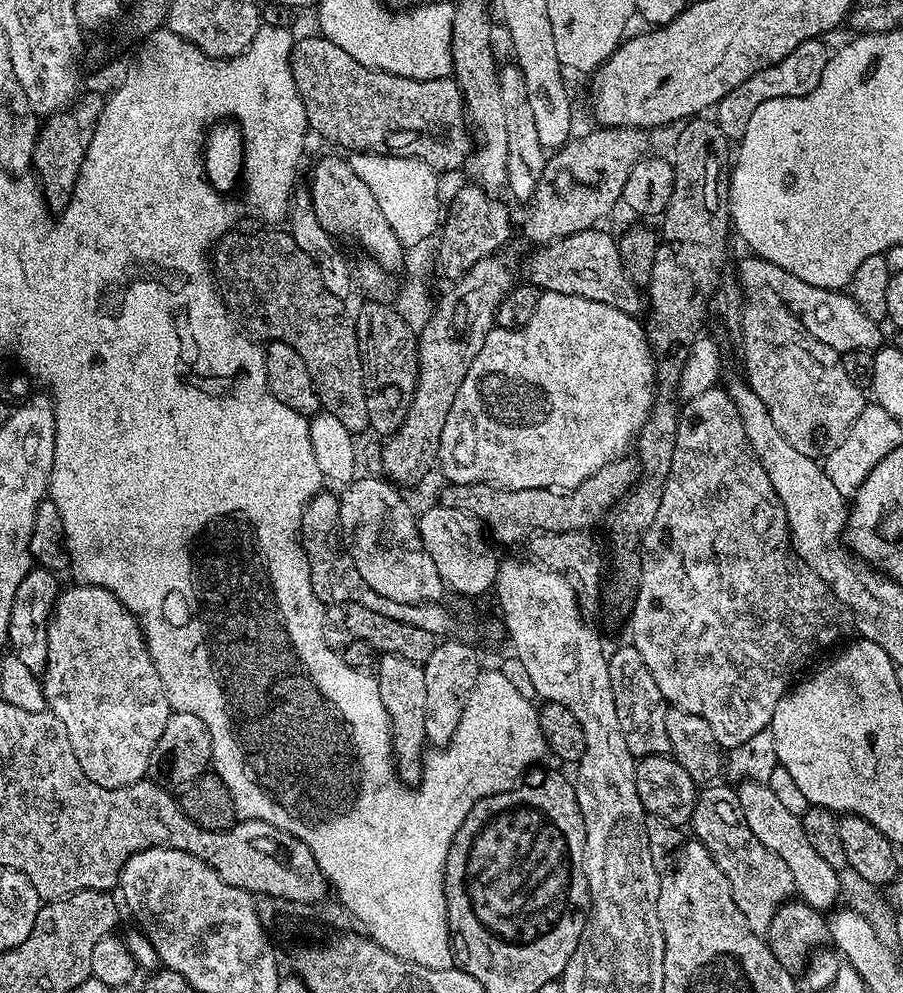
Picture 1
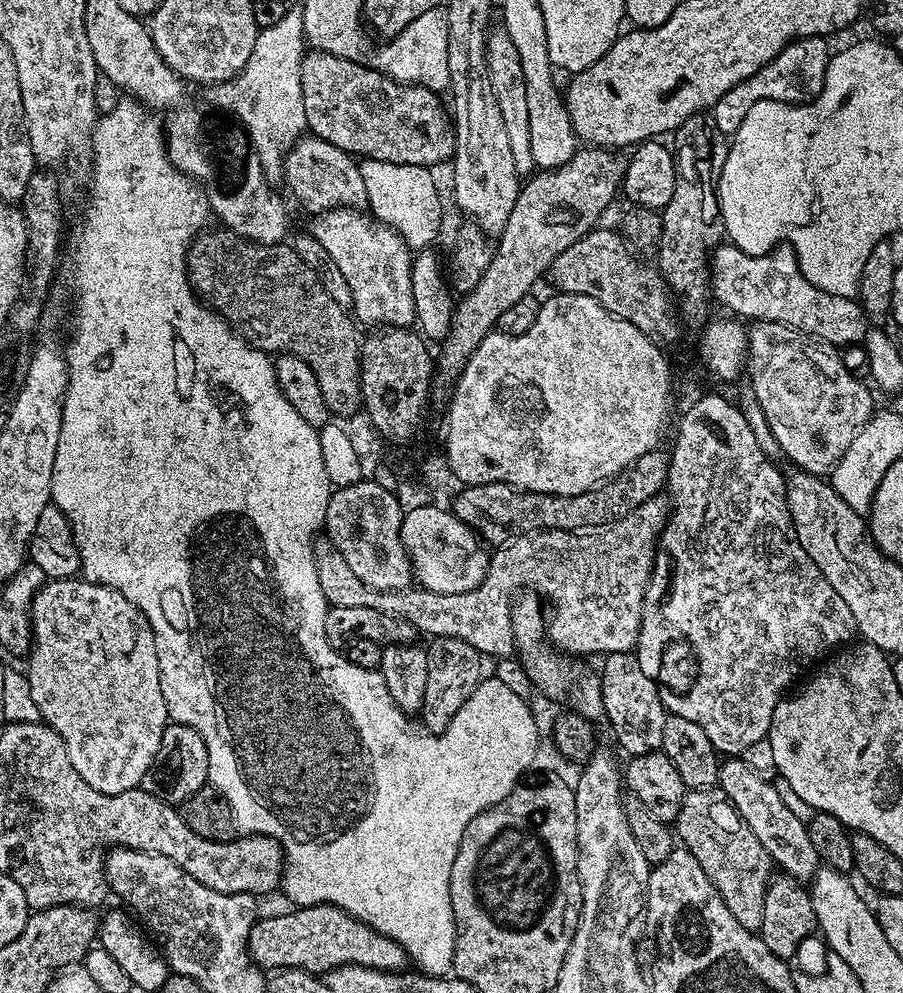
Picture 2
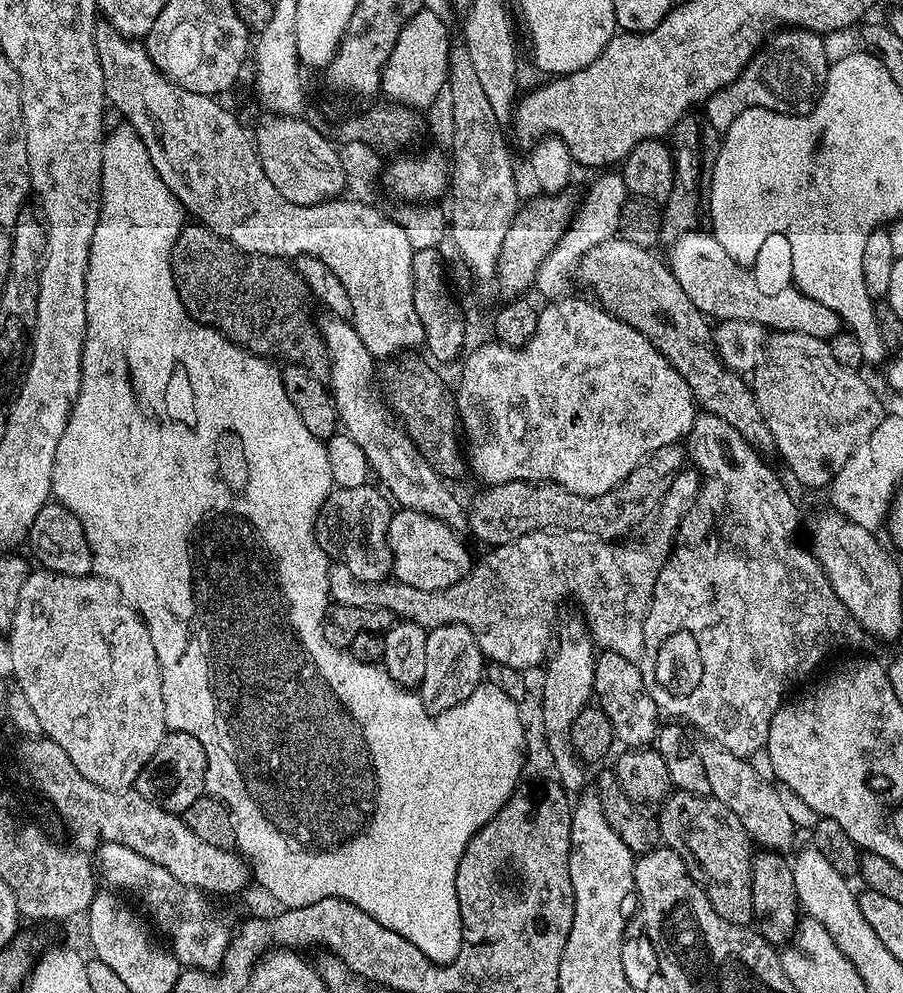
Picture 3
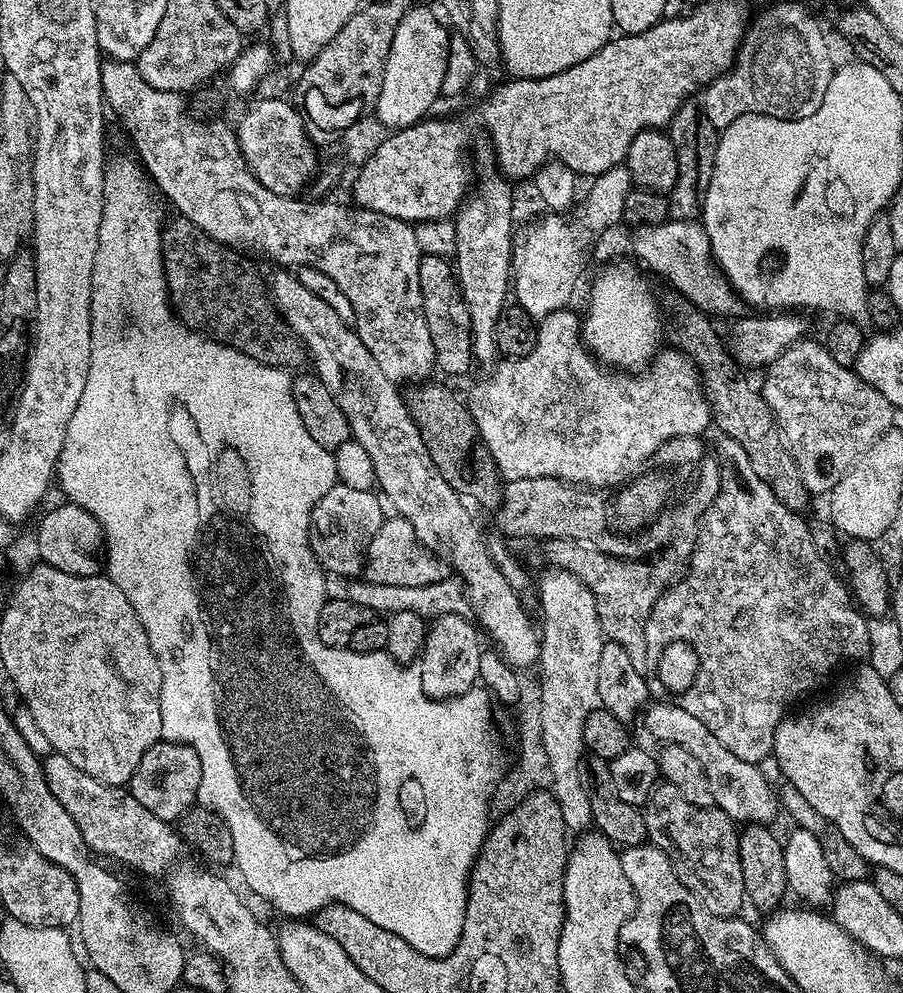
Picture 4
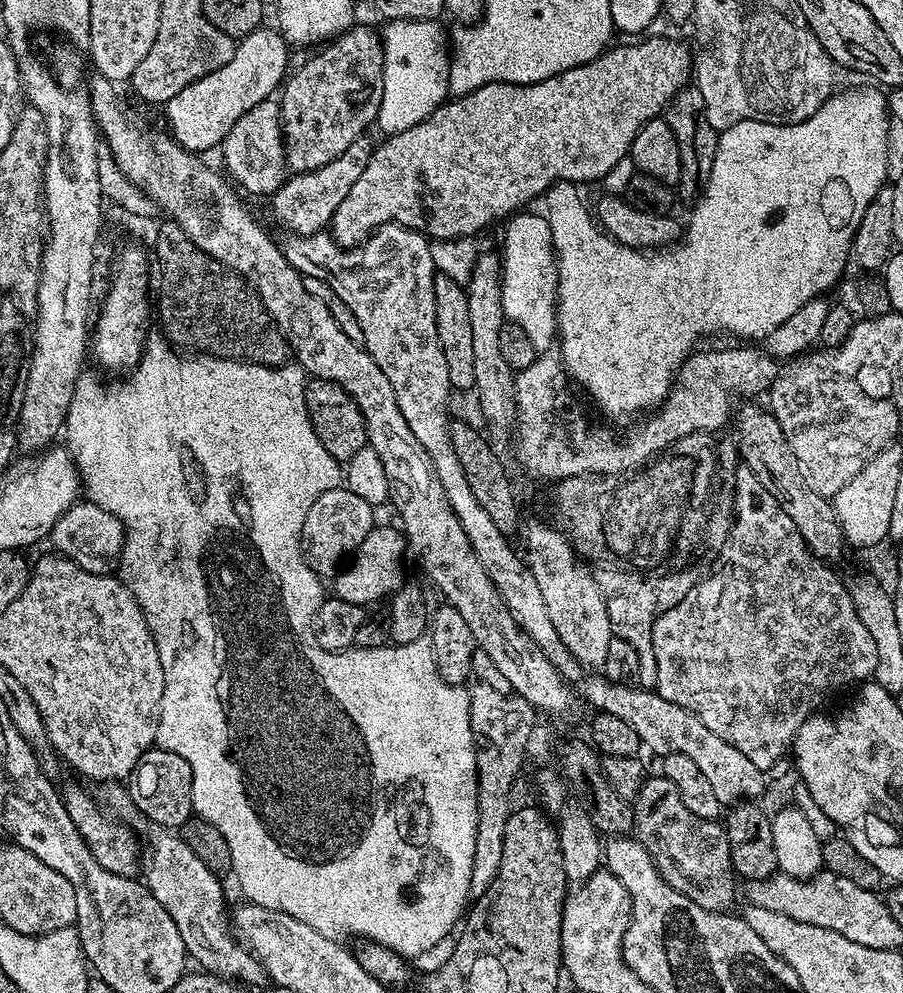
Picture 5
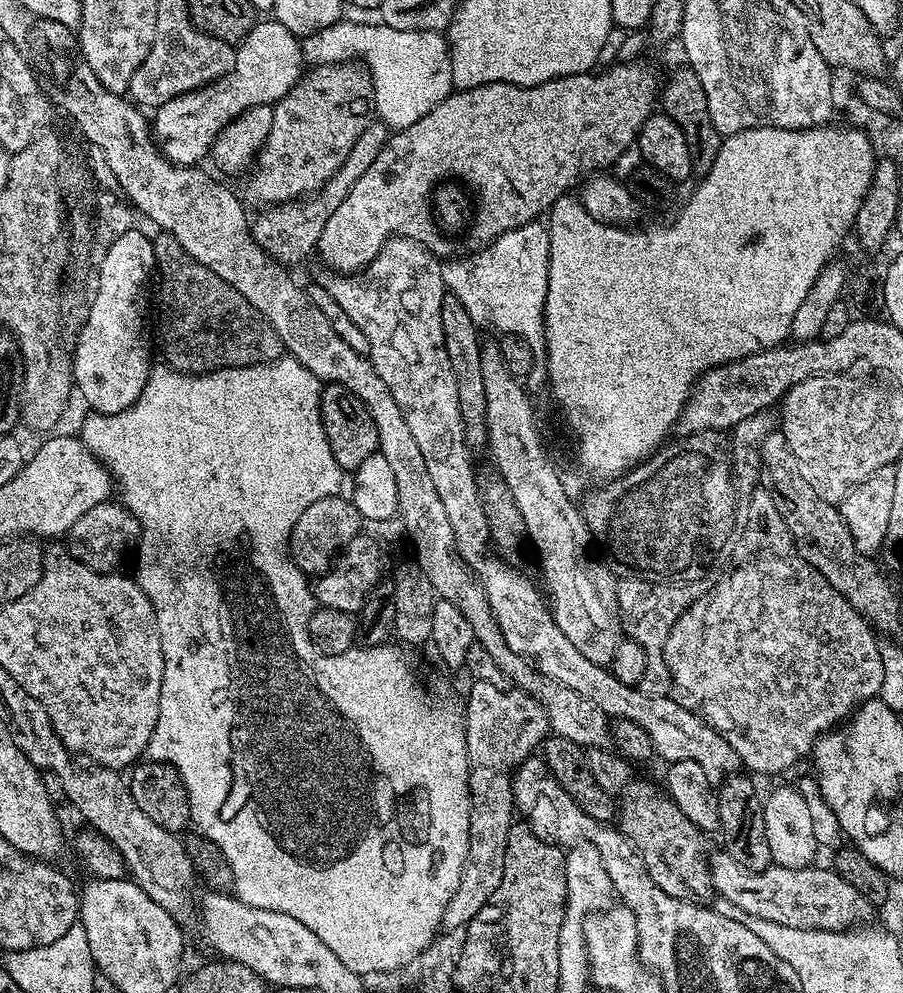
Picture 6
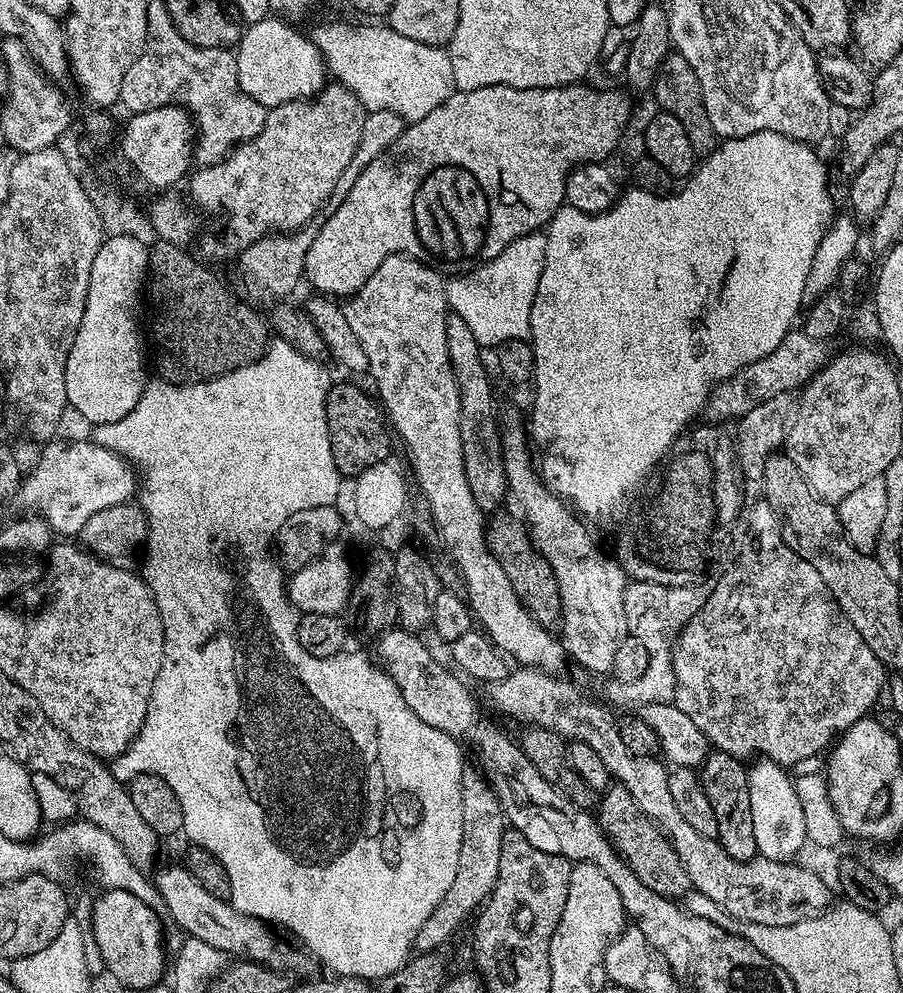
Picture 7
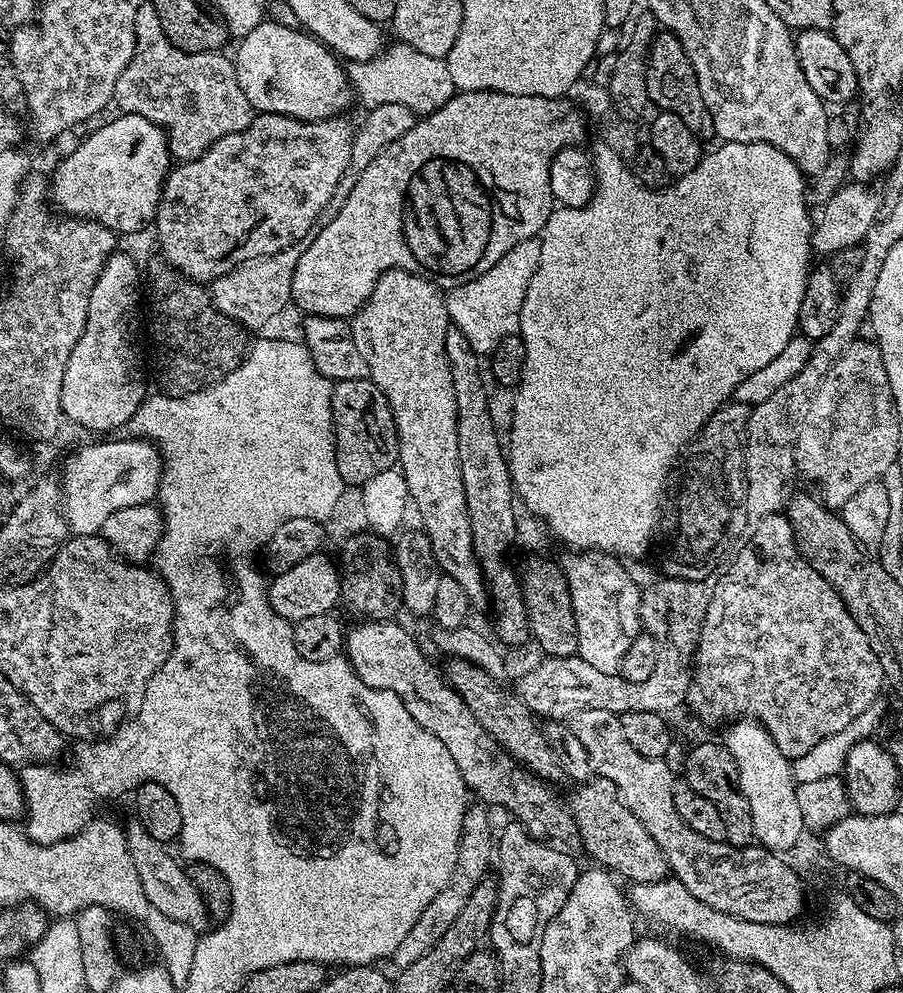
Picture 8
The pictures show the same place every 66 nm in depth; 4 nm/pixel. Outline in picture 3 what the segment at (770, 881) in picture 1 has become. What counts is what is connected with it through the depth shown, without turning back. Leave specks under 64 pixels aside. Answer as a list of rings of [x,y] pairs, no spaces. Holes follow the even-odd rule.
[[[679,790],[673,791],[668,799],[663,801],[660,810],[658,823],[661,841],[671,841],[668,839],[672,836],[672,828],[676,831],[677,838],[684,843],[683,851],[700,863],[700,868],[708,879],[706,891],[710,898],[710,906],[714,906],[714,910],[718,910],[718,914],[726,918],[726,922],[751,925],[754,920],[752,911],[754,841],[749,836],[746,826],[738,822],[734,810],[722,806],[722,802],[712,799],[711,795],[695,796]]]

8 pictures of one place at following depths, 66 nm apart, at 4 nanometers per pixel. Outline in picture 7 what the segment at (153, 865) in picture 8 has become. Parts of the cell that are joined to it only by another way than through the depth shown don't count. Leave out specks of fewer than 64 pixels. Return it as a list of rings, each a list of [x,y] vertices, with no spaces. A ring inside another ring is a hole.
[[[187,867],[164,868],[157,876],[154,876],[154,887],[160,895],[162,908],[172,915],[172,920],[181,928],[181,933],[189,932],[193,941],[200,944],[209,944],[220,952],[231,954],[240,958],[245,952],[247,959],[268,965],[269,968],[288,969],[293,968],[296,972],[304,972],[308,968],[310,956],[307,951],[300,952],[276,952],[276,940],[271,936],[269,925],[262,920],[256,920],[252,916],[242,914],[228,900],[214,898],[210,890],[205,890],[197,880],[188,873]],[[184,931],[184,932],[183,932]],[[285,964],[285,966],[283,965]],[[288,967],[288,968],[287,968]]]

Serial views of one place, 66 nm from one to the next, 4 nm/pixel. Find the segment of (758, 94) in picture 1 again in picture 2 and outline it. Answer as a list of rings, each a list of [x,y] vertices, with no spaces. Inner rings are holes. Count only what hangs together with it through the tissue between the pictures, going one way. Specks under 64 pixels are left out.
[[[805,36],[797,38],[788,44],[769,64],[762,66],[750,78],[746,78],[741,84],[736,84],[710,110],[712,121],[718,126],[718,130],[726,138],[730,138],[742,126],[742,118],[754,106],[754,102],[773,100],[783,104],[807,104],[815,100],[822,90],[830,51],[829,41],[818,36]]]

